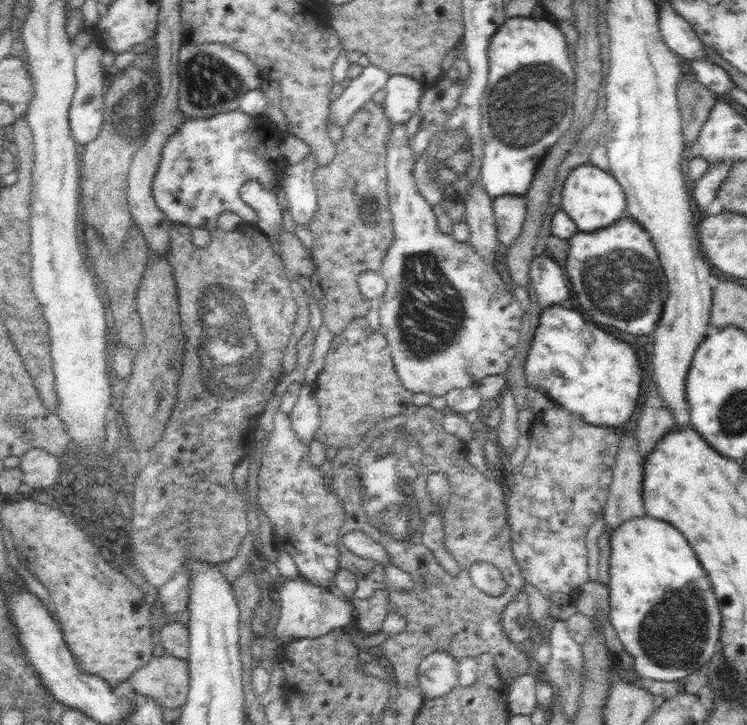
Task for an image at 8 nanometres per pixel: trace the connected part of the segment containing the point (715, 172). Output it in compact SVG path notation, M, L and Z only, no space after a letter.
M730 161L714 163L710 165L707 173L697 180L693 198L700 209L706 210L708 205L718 196L717 192L728 176L731 165Z

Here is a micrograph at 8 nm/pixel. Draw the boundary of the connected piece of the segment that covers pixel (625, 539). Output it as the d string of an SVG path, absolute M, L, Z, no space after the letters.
M642 515L625 520L613 530L609 541L609 619L620 642L634 658L637 680L674 681L699 671L720 650L722 616L712 581L686 537L669 522Z

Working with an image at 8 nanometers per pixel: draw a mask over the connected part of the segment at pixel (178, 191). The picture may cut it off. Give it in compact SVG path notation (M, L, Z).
M239 108L232 112L216 114L212 118L187 118L176 132L169 136L168 142L161 150L161 161L152 183L152 196L157 207L170 221L188 225L191 229L204 228L210 232L216 230L218 217L224 210L235 212L245 222L256 223L256 211L241 199L239 190L246 180L258 180L269 191L282 193L281 180L289 166L280 152L279 144L282 139L282 132L272 125L267 116L250 116Z

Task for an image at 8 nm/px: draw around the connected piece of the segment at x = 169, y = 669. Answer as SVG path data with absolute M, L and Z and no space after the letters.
M165 653L153 656L128 680L138 698L150 697L164 709L183 707L189 693L189 664L177 656Z

